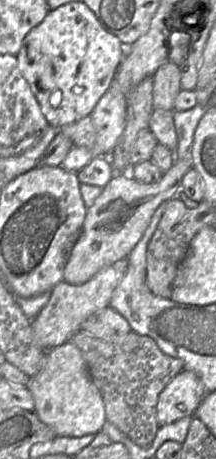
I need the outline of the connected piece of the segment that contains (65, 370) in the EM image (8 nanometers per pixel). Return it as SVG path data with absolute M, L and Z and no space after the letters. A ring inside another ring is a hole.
M70 341L46 350L43 366L35 376L31 377L28 389L33 396L34 412L43 423L55 432L56 437L82 437L96 434L101 431L106 421L100 392L89 374L81 351Z

